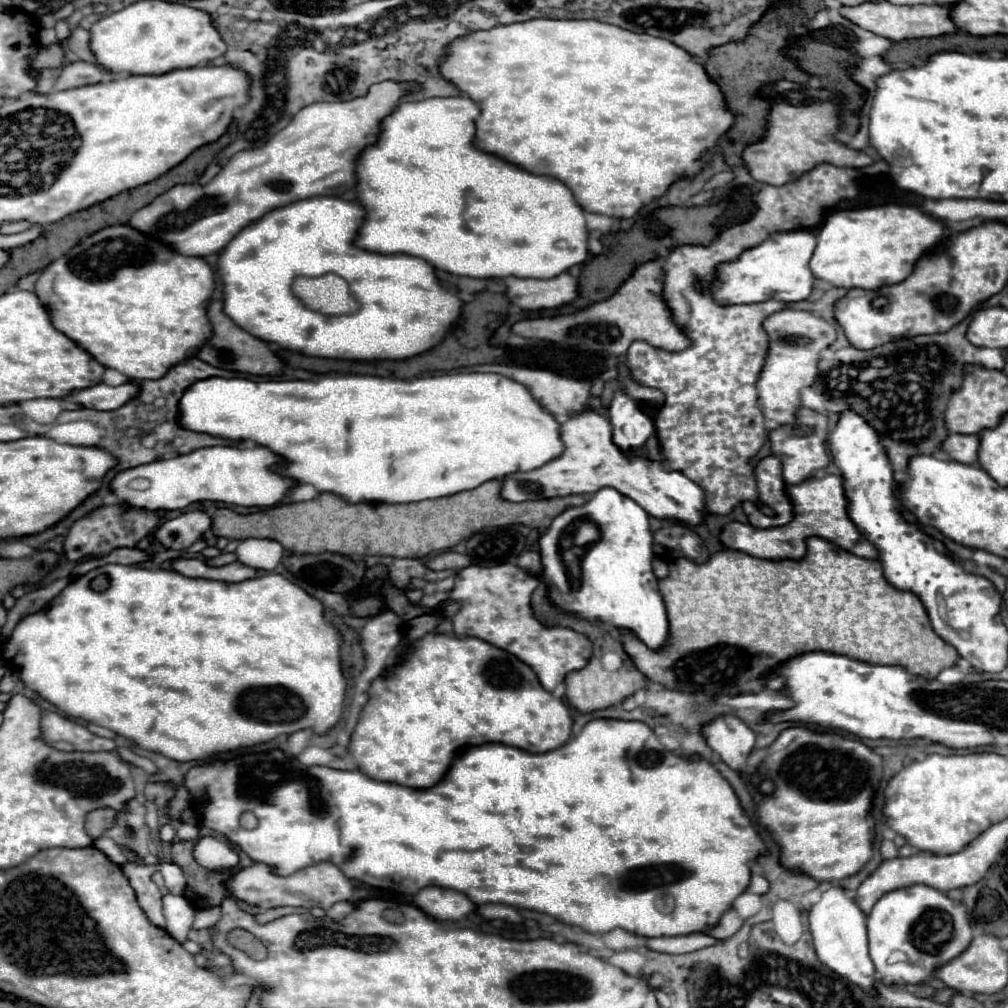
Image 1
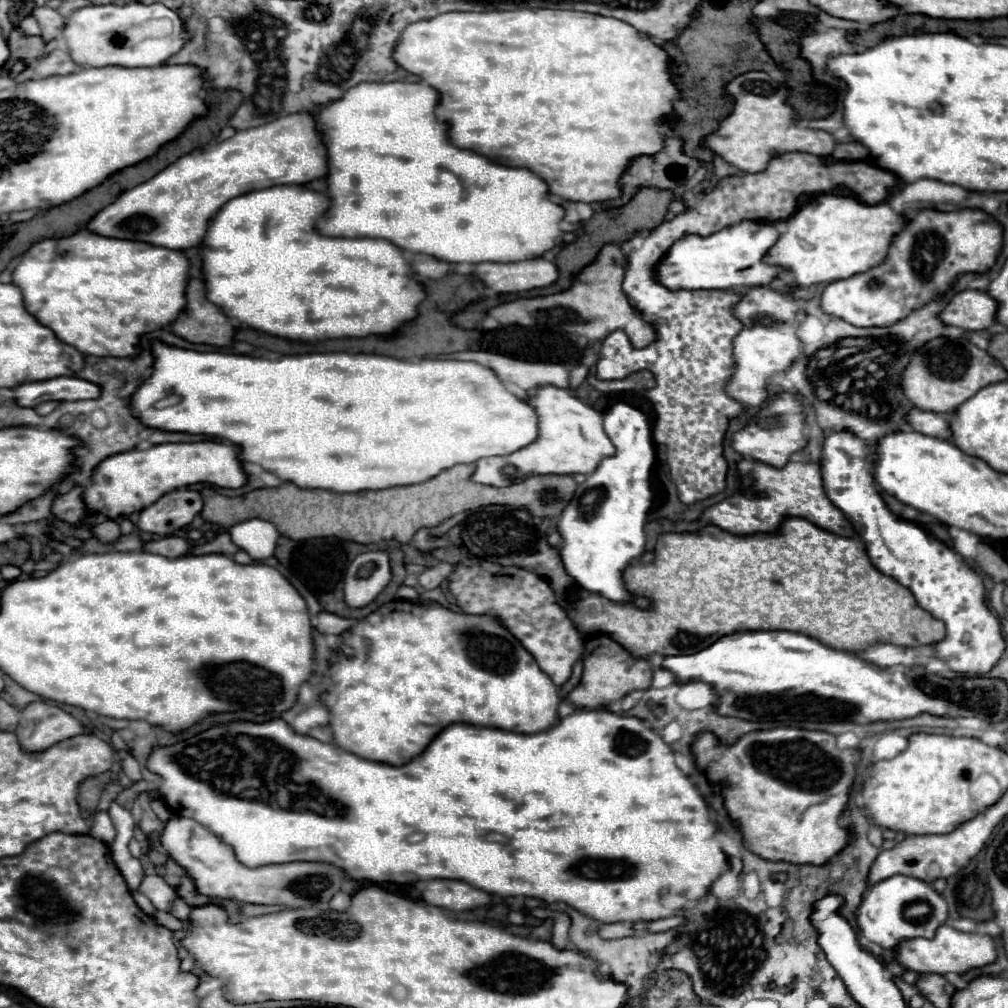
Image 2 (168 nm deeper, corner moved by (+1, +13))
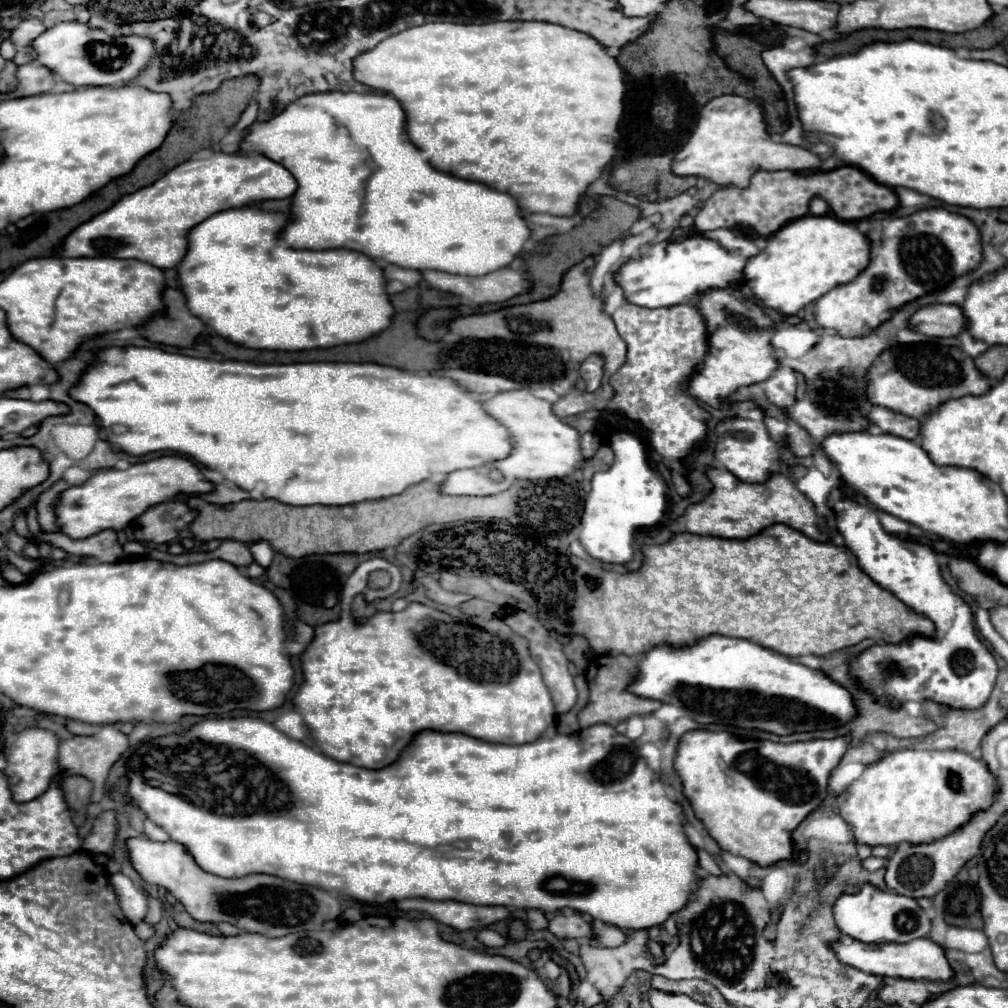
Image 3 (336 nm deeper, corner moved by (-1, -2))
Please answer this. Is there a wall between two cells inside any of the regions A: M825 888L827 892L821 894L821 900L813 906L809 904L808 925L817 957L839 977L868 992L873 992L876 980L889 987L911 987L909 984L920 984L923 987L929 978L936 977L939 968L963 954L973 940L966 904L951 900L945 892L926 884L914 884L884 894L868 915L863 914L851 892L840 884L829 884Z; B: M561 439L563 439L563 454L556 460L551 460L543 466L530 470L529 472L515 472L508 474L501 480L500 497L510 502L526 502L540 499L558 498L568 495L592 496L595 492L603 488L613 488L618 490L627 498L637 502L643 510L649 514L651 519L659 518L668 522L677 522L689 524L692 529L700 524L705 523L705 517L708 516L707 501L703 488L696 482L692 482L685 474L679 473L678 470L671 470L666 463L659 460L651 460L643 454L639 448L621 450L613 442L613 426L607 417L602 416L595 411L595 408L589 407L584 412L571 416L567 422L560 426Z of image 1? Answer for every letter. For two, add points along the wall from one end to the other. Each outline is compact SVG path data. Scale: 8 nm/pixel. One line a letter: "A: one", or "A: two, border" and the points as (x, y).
A: two, border (866, 915), (867, 953), (874, 966), (877, 979)
B: one

